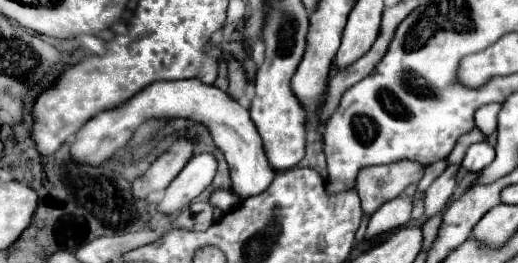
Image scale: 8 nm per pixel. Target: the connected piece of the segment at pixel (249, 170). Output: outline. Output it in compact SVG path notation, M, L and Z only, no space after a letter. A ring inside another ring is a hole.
M187 79L187 81L157 81L155 85L145 87L141 93L137 93L133 99L123 103L117 109L97 113L89 123L85 123L75 139L71 141L71 157L73 161L81 165L101 165L107 161L113 153L123 149L127 141L131 139L133 131L147 119L157 117L169 117L169 119L193 119L203 123L215 145L223 151L229 171L231 171L231 189L241 197L253 197L259 195L271 185L273 181L273 169L269 167L269 161L265 157L265 149L261 143L261 137L257 133L257 127L253 125L249 111L243 109L237 101L233 101L227 93L213 85L205 85L199 79Z

